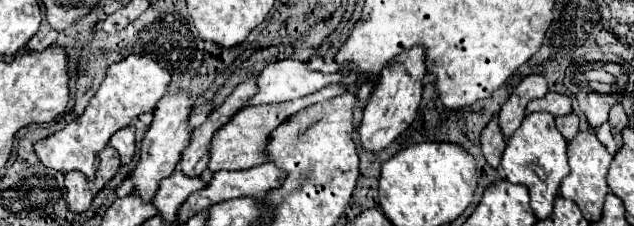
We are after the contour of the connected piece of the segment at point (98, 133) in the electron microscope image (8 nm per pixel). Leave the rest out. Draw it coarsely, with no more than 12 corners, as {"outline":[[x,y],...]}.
{"outline":[[144,55],[110,65],[86,111],[34,145],[42,165],[94,179],[110,137],[164,97]]}

